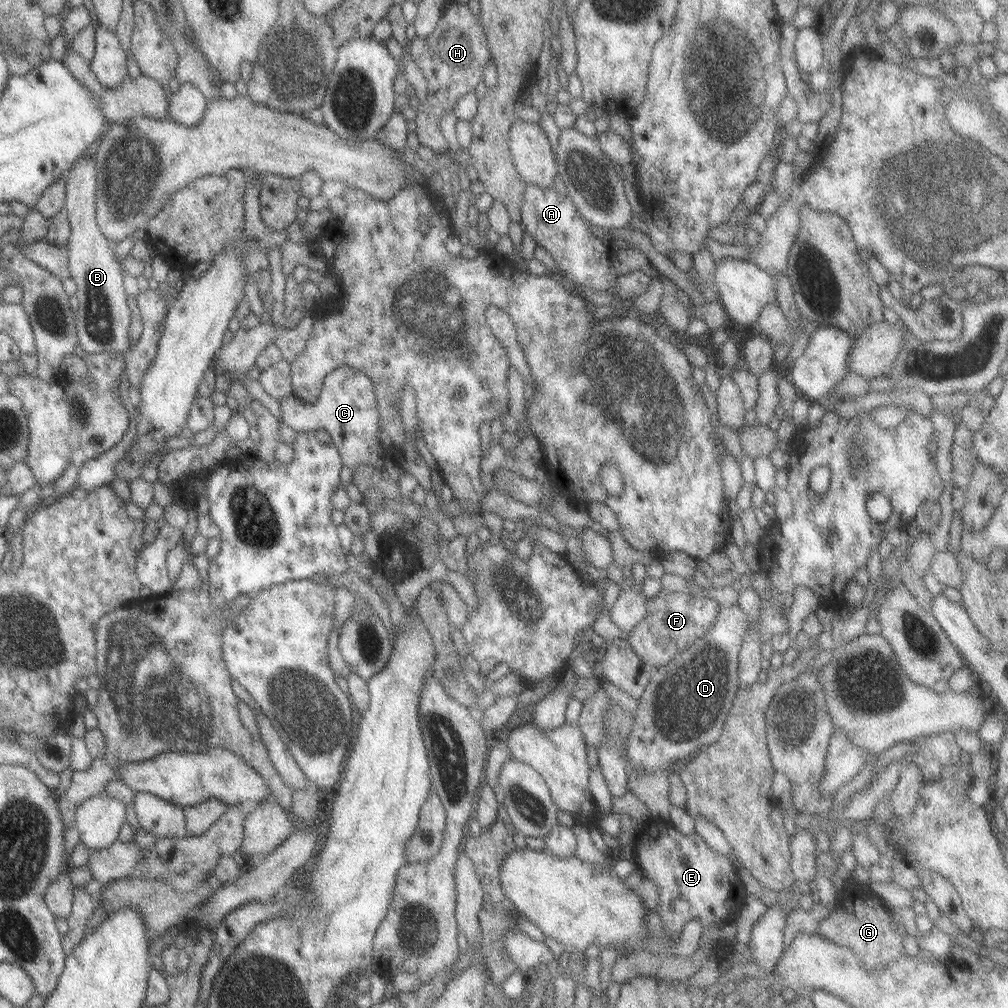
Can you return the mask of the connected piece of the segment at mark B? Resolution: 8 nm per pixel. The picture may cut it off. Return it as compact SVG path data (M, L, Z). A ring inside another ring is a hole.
M76 159L64 182L62 209L70 224L70 235L66 240L67 268L69 278L76 284L74 295L78 298L75 312L76 342L87 354L110 352L123 357L130 350L131 340L127 331L130 310L122 287L122 270L113 257L112 242L98 229L95 216L97 171L94 162Z

